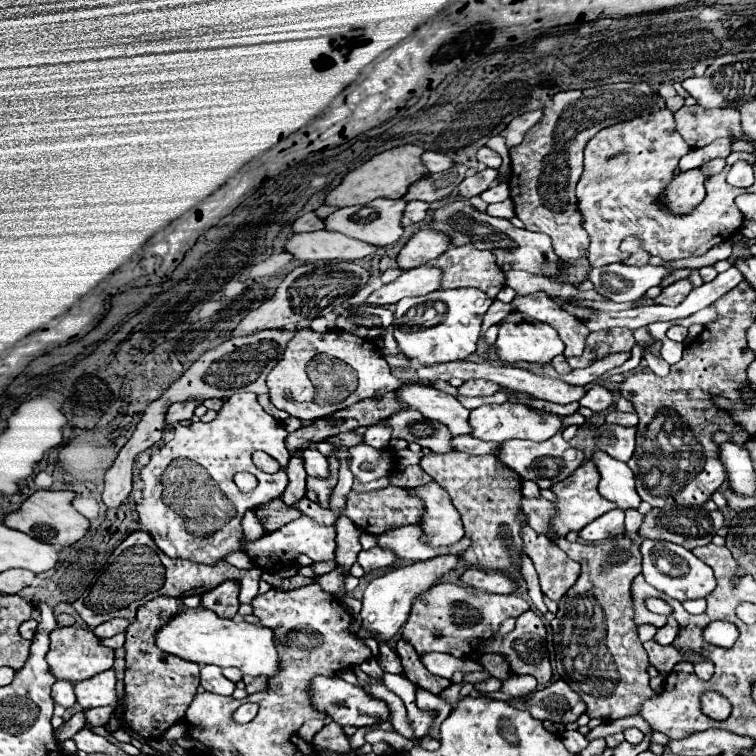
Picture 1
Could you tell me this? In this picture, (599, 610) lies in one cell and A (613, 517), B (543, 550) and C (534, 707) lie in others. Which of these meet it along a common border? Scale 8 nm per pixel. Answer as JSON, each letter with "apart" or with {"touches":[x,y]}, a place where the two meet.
{"A":{"touches":[601,540]},"B":{"touches":[571,559]},"C":{"touches":[576,692]}}

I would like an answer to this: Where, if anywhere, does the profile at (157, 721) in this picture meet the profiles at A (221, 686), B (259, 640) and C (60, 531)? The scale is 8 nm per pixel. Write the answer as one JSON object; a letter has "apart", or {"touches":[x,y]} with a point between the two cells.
{"A":{"touches":[199,674]},"B":{"touches":[169,652]},"C":"apart"}

